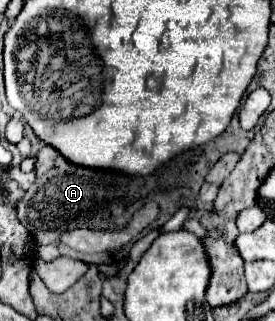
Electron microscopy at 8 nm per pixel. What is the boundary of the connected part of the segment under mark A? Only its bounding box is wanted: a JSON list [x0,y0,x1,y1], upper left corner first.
[17,114,257,264]

